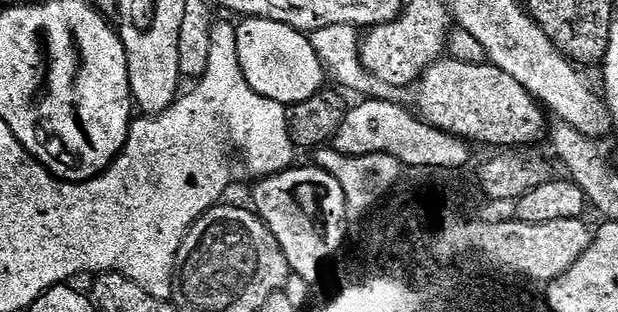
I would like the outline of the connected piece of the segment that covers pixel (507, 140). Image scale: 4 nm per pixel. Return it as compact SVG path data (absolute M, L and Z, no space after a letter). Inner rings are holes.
M441 57L423 71L418 80L419 87L419 114L440 131L458 135L473 144L489 143L495 149L524 149L536 145L543 135L545 138L545 112L535 97L522 89L510 73L502 73L502 69L487 61L462 65L462 61Z

